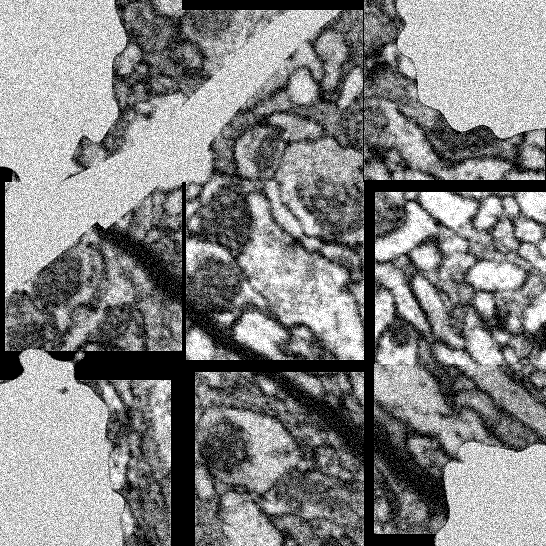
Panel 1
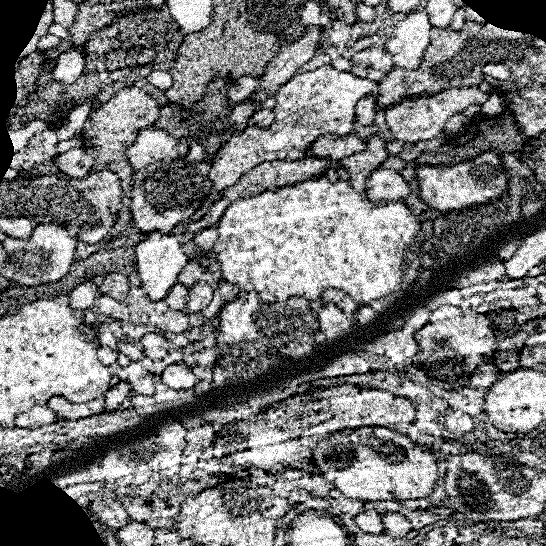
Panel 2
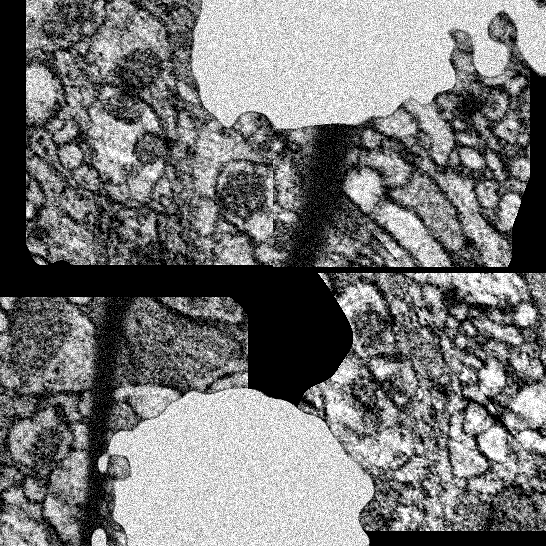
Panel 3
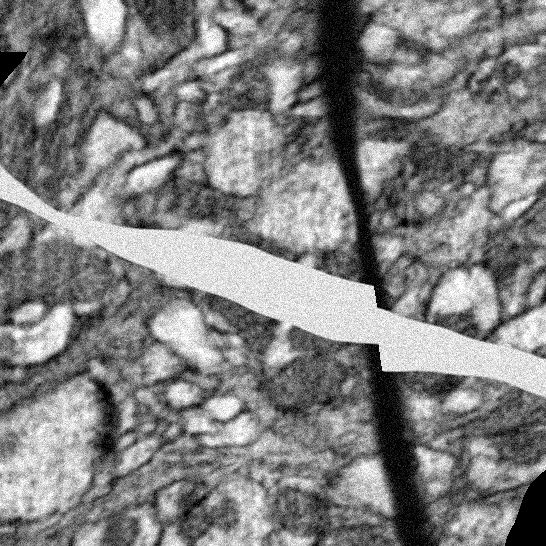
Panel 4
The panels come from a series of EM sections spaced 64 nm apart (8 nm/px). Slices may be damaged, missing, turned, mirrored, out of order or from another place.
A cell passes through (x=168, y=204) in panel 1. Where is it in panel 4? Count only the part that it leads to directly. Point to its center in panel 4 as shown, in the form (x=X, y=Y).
(x=237, y=352)

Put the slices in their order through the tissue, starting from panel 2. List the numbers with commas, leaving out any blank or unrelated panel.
2, 4, 3, 1

